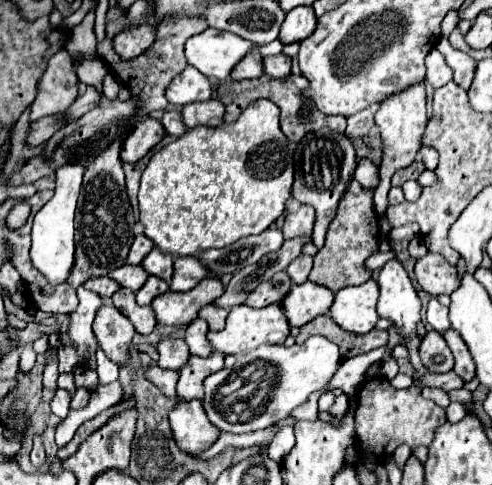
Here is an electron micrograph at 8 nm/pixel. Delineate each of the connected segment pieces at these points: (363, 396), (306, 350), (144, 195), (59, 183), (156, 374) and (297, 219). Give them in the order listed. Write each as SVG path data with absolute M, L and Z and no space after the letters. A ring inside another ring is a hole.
M368 378L358 392L356 410L356 440L362 448L374 452L376 456L390 456L400 444L416 450L418 446L430 446L434 432L446 422L446 410L436 406L432 400L420 396L418 386L396 390L386 378Z
M310 336L304 344L294 344L294 346L284 346L284 344L260 346L254 352L236 356L236 364L232 366L232 370L222 368L220 372L214 372L204 380L206 414L214 426L232 434L246 434L246 432L266 428L290 416L290 412L300 404L304 404L310 394L324 390L330 384L334 372L340 368L340 364L342 364L342 358L340 358L338 346L332 340L326 340L324 336Z
M256 100L236 122L218 128L196 126L186 130L184 136L170 142L150 158L142 174L138 204L144 234L160 248L160 252L198 256L210 248L224 248L244 236L260 234L284 214L284 204L290 198L294 182L294 150L278 126L278 116L280 110L272 100Z
M68 164L62 166L56 172L56 188L54 196L36 212L34 216L34 226L32 226L32 248L30 248L30 260L32 266L46 276L52 288L58 284L64 284L70 276L70 270L74 268L74 212L76 212L76 202L82 186L82 174L84 168L82 164Z
M152 366L146 370L146 378L158 386L158 390L168 396L168 398L178 398L176 394L176 382L178 382L178 372L174 370L162 370L158 366Z
M302 206L296 214L288 214L286 222L282 226L284 238L296 238L296 236L310 236L314 228L314 208Z

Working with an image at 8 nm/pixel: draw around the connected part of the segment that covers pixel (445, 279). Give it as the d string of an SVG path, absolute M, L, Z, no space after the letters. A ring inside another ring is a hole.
M426 254L424 258L420 258L414 272L422 290L430 292L432 296L452 294L460 286L456 268L450 266L440 254Z

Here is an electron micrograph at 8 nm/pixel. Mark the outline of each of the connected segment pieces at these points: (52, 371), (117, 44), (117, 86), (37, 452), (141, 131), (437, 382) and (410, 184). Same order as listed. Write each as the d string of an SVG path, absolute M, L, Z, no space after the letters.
M54 358L50 360L50 364L44 368L44 388L50 392L56 392L56 380L58 380L58 362L54 362Z
M138 26L138 28L126 28L120 34L116 34L114 38L114 50L130 60L136 58L138 54L142 54L146 48L150 48L150 44L154 42L154 28L152 26Z
M109 74L105 77L102 85L103 94L110 100L117 99L118 93L123 86L120 84L121 80L113 74Z
M38 435L34 436L34 447L30 454L30 459L35 468L41 467L46 461L44 446L41 437Z
M146 116L144 120L138 122L138 126L134 128L134 132L126 138L122 150L120 150L120 158L124 162L138 162L142 156L146 156L162 138L166 136L166 130L162 128L162 124L150 116Z
M452 370L446 372L446 374L430 374L428 372L428 374L424 374L424 376L418 378L418 386L420 388L424 388L424 386L428 386L428 388L440 388L444 392L450 392L454 388L462 388L464 380L460 376L456 376Z
M408 180L408 182L404 182L404 184L402 184L402 190L404 190L406 200L408 200L408 202L414 202L414 200L420 196L422 186L420 186L416 180Z

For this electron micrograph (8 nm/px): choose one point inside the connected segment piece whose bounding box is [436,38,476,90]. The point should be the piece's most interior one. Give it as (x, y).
(463, 66)

